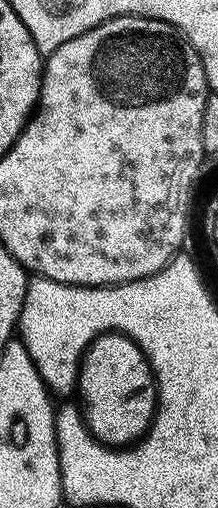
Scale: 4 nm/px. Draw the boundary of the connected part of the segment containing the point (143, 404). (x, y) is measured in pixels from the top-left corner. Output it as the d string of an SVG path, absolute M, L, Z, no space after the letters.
M111 331L93 338L84 351L79 365L78 396L84 400L82 412L88 429L106 445L127 447L148 432L156 411L156 379L148 366L148 356L136 346L135 341L122 333Z

